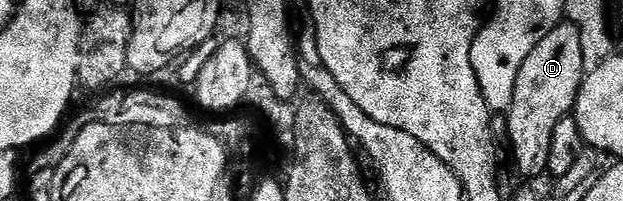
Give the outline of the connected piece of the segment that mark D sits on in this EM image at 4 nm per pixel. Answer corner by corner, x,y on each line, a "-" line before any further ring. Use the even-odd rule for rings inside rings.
569,21
552,28
544,41
540,41
540,45
528,53
528,61
520,65
520,77
516,77
516,93
512,93
507,118
514,167
523,175
523,180
537,181
541,175
547,174
556,125
573,112
586,73
578,26

